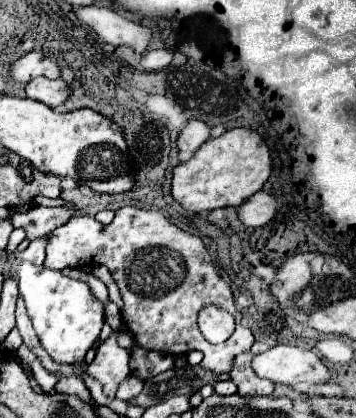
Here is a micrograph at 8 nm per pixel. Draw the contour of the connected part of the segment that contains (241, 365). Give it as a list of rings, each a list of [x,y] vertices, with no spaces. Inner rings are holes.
[[[244,352],[236,358],[234,362],[234,368],[230,370],[230,376],[232,380],[236,382],[238,386],[238,394],[252,394],[252,396],[270,396],[272,390],[274,390],[274,384],[270,380],[262,380],[254,374],[252,366],[250,366],[250,360],[252,360],[252,352]]]

